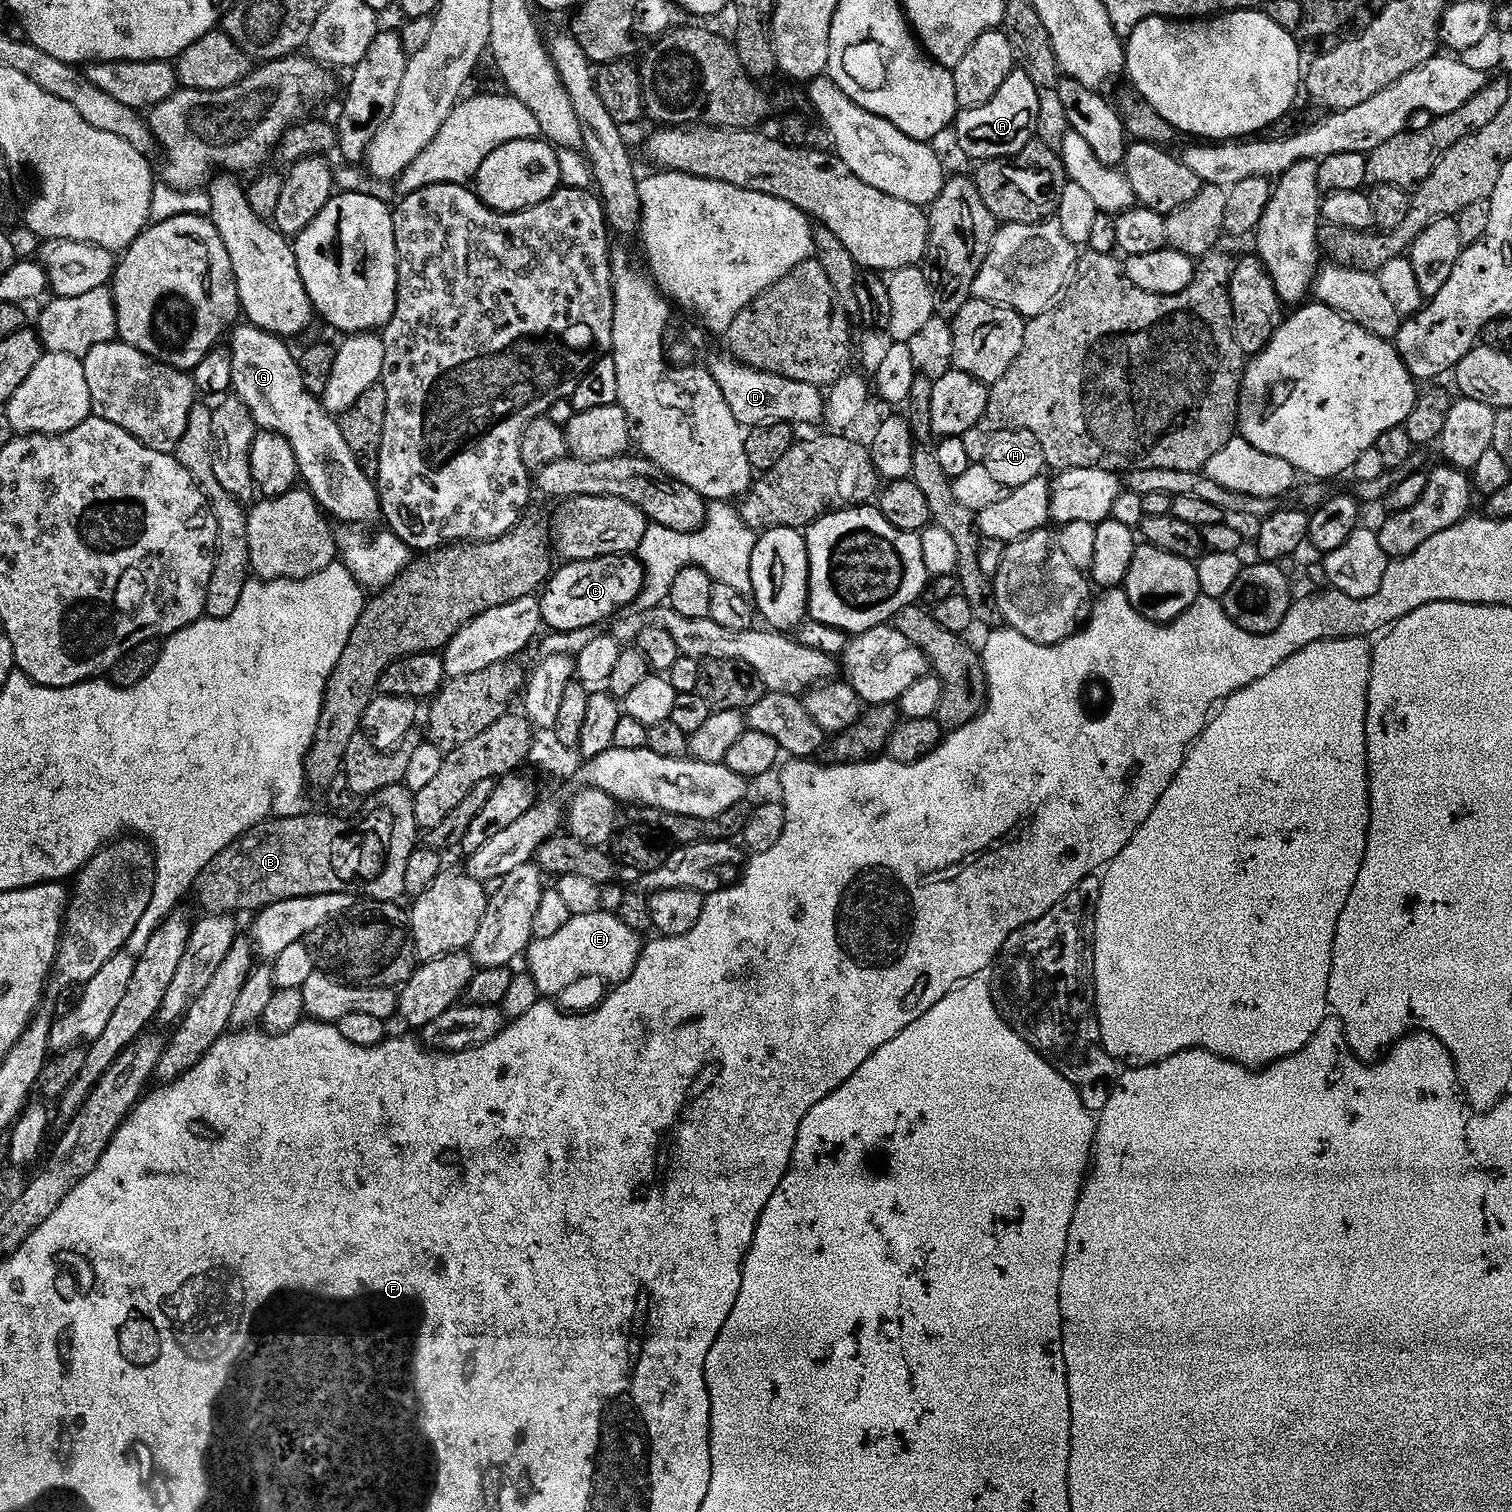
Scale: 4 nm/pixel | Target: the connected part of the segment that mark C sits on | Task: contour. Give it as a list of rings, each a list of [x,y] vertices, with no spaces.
[[[632,554],[603,556],[597,560],[574,560],[563,566],[565,568],[557,567],[553,571],[539,597],[541,621],[556,632],[580,632],[603,620],[611,621],[631,606],[644,589],[644,568]]]

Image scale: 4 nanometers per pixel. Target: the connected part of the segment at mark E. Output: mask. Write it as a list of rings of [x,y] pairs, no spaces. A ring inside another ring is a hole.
[[[615,911],[591,912],[573,916],[566,926],[562,926],[562,930],[558,930],[558,934],[550,938],[533,939],[526,953],[526,972],[532,976],[539,995],[544,998],[556,998],[552,996],[591,976],[609,980],[609,985],[615,986],[634,974],[634,966],[638,966],[640,961],[641,947],[641,933],[630,930],[630,926],[626,926]]]

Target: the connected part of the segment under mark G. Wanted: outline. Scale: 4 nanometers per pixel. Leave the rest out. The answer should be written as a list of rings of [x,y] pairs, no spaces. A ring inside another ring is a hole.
[[[237,327],[231,333],[230,353],[233,364],[231,391],[250,410],[257,429],[277,432],[290,442],[300,467],[300,480],[316,503],[329,517],[337,516],[344,526],[364,526],[381,519],[380,494],[373,477],[346,446],[340,421],[325,411],[323,403],[306,390],[300,373],[300,361],[285,341],[261,328]],[[240,328],[240,329],[239,329]],[[237,331],[237,332],[236,332]],[[236,332],[236,333],[235,333]]]

